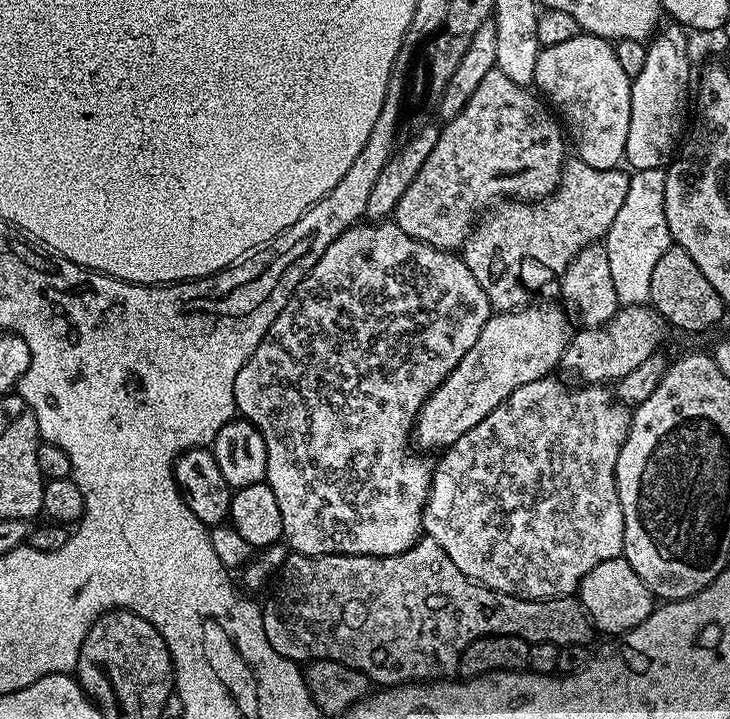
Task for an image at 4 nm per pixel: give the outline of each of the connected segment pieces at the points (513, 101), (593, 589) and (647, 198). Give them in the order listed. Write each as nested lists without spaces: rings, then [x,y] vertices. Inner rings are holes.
[[[494,67],[478,83],[478,88],[461,112],[440,128],[440,137],[438,142],[434,142],[434,150],[430,150],[430,158],[422,162],[422,170],[418,170],[410,186],[403,191],[402,198],[398,198],[394,222],[406,230],[410,238],[435,248],[456,250],[465,243],[464,231],[472,224],[472,204],[487,196],[500,196],[503,192],[509,192],[512,198],[532,200],[549,197],[556,190],[566,158],[566,136],[557,117],[545,107],[541,97],[536,94],[531,96],[528,91],[525,85],[510,82],[502,70]]]
[[[623,555],[610,558],[587,572],[580,581],[578,599],[593,625],[599,631],[601,628],[602,631],[609,632],[612,638],[619,637],[641,624],[654,607],[651,590],[646,586],[646,582],[642,582],[642,578],[638,578],[634,566],[630,566],[630,562],[624,559]]]
[[[665,169],[633,171],[628,178],[626,199],[618,209],[618,215],[610,226],[602,243],[610,262],[610,278],[614,278],[616,299],[621,305],[648,304],[650,301],[650,278],[654,265],[666,250],[673,247],[670,226],[666,222]]]

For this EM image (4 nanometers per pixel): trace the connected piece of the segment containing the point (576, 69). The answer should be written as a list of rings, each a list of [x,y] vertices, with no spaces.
[[[581,34],[549,48],[541,47],[540,57],[536,60],[534,84],[535,87],[540,87],[539,95],[558,113],[570,137],[571,147],[572,144],[576,147],[575,155],[579,163],[589,164],[595,168],[615,168],[624,160],[626,134],[630,130],[632,80],[626,74],[626,70],[622,70],[616,57],[615,47],[609,41],[603,40],[601,36]]]

